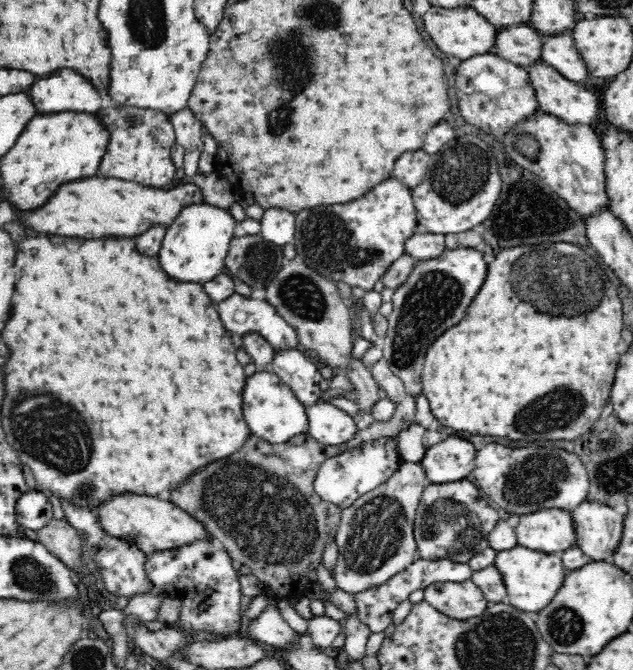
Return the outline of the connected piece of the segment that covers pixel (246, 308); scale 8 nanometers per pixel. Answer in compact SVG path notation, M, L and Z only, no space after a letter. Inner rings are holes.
M234 293L223 303L217 304L220 318L225 328L238 336L244 338L246 335L256 334L272 345L275 351L296 350L301 340L299 332L283 317L278 309L267 299L258 300Z

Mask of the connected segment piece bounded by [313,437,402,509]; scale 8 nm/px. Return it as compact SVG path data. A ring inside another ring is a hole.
M392 437L367 442L357 449L334 458L328 458L320 465L314 479L313 489L316 494L343 509L352 506L367 492L386 483L392 473L396 472L396 469L402 464L396 451L396 443L394 443Z

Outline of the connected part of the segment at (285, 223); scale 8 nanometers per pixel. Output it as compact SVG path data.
M278 208L266 209L261 218L260 234L284 248L285 244L295 242L296 215Z

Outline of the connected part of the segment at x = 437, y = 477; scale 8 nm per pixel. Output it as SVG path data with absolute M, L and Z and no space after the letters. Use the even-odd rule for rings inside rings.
M446 437L427 449L420 464L432 484L460 482L476 468L478 447L466 439Z

